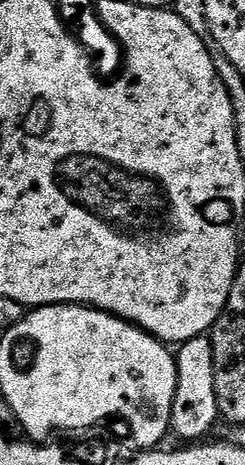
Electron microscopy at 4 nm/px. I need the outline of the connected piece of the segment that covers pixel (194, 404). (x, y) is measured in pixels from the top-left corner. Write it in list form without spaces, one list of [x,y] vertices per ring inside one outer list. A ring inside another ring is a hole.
[[[207,335],[190,338],[185,344],[179,345],[174,352],[176,358],[176,389],[174,390],[174,406],[170,410],[170,432],[180,442],[200,442],[204,436],[220,420],[218,397],[214,395],[214,350],[212,341]]]

